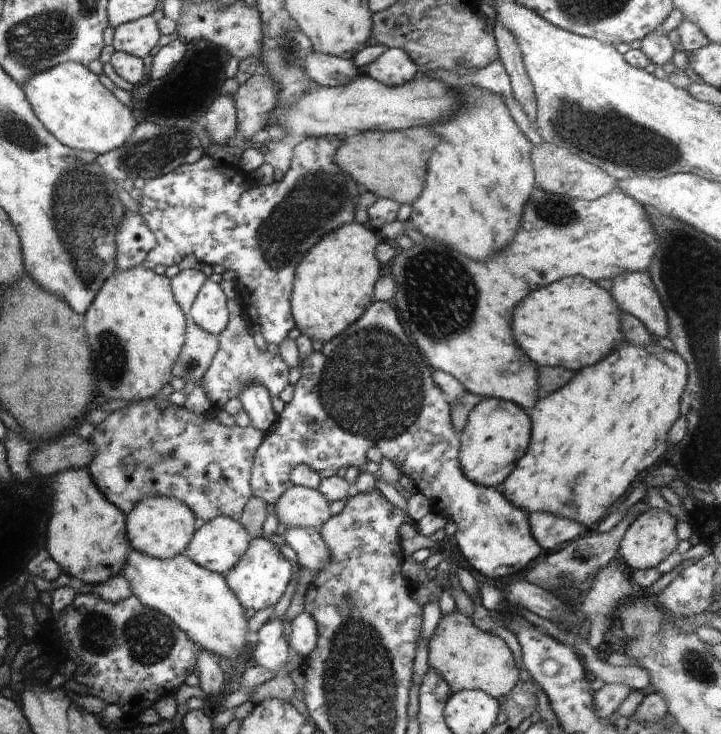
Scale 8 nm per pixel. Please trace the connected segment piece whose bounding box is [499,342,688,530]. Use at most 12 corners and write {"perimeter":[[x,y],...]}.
{"perimeter":[[620,344],[527,410],[499,491],[592,530],[670,450],[687,364]]}

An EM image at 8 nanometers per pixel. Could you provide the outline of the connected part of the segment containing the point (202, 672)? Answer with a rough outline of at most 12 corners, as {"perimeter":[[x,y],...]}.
{"perimeter":[[202,648],[196,675],[212,698],[226,685],[218,656]]}

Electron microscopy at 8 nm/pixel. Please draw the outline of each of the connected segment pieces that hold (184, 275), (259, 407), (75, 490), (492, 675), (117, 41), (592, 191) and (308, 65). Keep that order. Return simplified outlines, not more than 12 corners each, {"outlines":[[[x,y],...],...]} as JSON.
{"outlines":[[[181,270],[171,278],[172,292],[184,311],[209,278],[208,271]],[[250,384],[239,396],[254,426],[269,435],[276,430],[268,390]],[[86,468],[57,473],[47,551],[86,584],[122,574],[126,515]],[[458,609],[428,642],[452,693],[497,701],[520,678],[508,644]],[[152,15],[114,29],[113,46],[143,59],[161,34]],[[533,145],[548,194],[596,200],[617,188],[602,168],[559,146]],[[310,49],[303,69],[306,81],[327,87],[358,78],[351,59]]]}

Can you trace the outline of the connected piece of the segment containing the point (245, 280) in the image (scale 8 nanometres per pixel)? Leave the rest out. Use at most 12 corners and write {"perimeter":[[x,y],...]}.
{"perimeter":[[336,136],[263,186],[202,155],[146,181],[142,266],[238,274],[266,342],[295,331],[298,263],[364,190]]}

